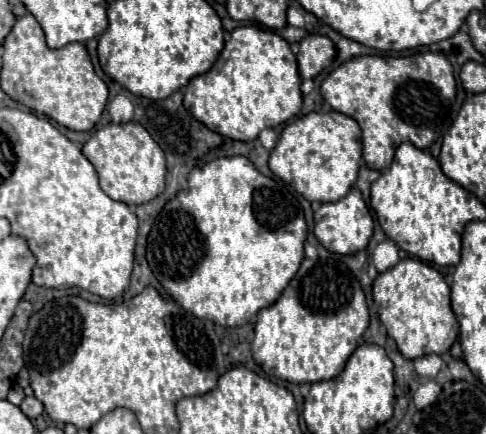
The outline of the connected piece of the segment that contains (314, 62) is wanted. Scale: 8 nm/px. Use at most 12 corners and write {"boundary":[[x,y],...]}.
{"boundary":[[306,35],[298,49],[302,79],[314,79],[336,55],[328,37]]}

